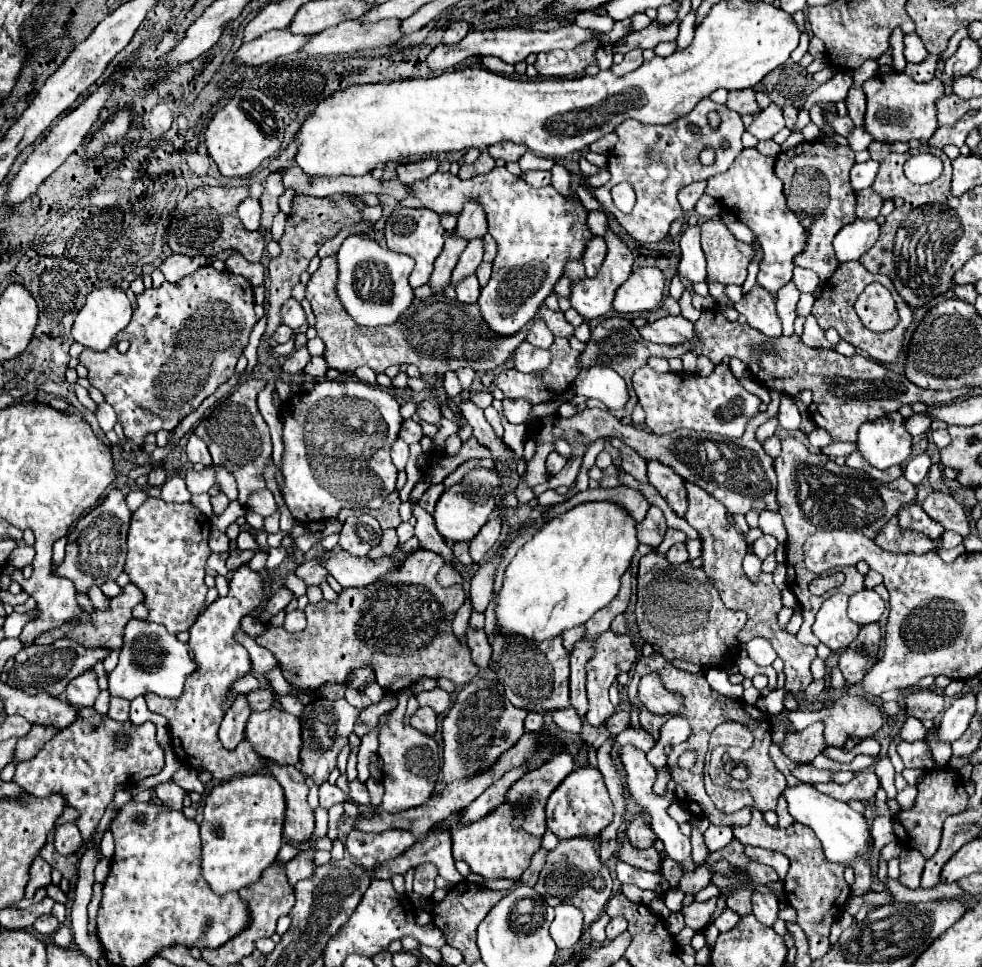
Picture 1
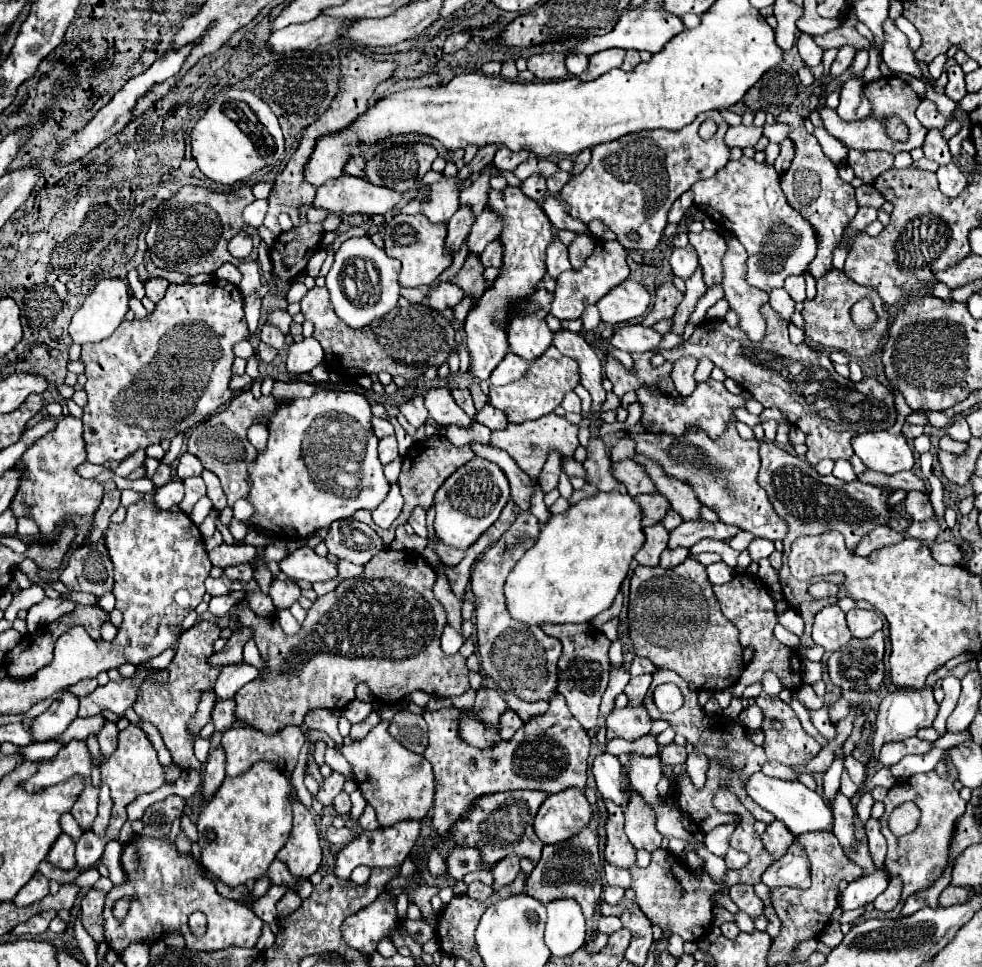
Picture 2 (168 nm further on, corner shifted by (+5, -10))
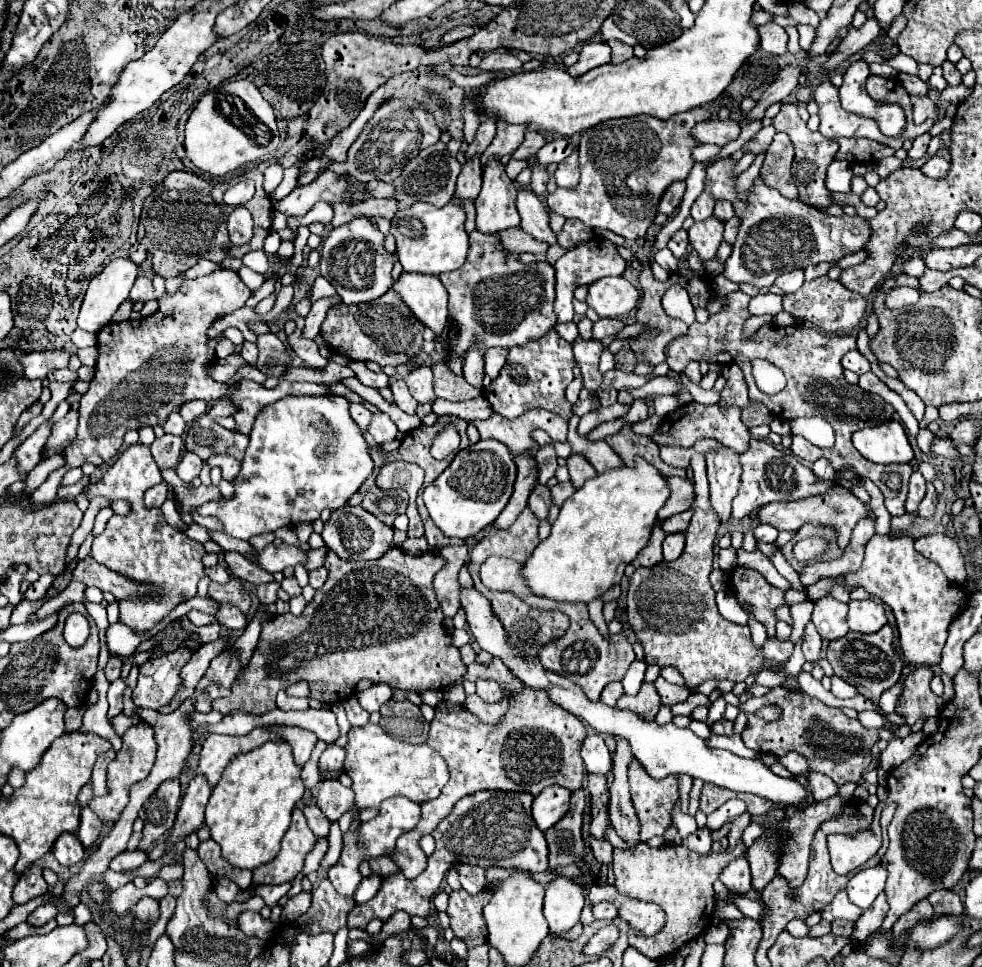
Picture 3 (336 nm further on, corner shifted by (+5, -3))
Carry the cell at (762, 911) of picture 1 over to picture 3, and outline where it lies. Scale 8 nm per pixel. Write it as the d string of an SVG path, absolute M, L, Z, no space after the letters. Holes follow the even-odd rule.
M737 858L725 866L719 878L731 892L749 892L751 890L751 872L747 858Z

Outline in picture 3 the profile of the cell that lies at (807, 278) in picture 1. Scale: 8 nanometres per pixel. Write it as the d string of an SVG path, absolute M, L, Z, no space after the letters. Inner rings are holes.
M791 270L785 272L775 280L775 286L781 288L783 292L797 292L803 286L803 270Z

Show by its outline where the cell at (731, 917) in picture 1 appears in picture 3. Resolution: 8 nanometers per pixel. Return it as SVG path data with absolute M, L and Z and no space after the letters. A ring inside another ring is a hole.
M711 924L705 930L703 938L707 944L723 944L727 940L727 932L729 932L729 928L725 924Z

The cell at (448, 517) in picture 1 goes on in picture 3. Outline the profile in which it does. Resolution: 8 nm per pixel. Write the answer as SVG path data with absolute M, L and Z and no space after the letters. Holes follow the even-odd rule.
M479 440L457 452L449 468L423 492L425 506L431 514L431 520L445 536L469 538L491 526L501 510L507 506L517 468L513 456L505 444L497 440Z

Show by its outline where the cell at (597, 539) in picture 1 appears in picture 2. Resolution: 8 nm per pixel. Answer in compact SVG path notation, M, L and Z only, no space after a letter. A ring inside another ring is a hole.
M617 491L599 493L577 505L571 505L565 513L553 515L539 533L535 547L527 551L525 557L511 569L505 581L507 611L513 619L541 627L543 623L563 625L563 623L587 623L597 617L601 611L609 609L615 601L615 595L621 589L623 579L627 577L629 563L633 555L643 547L645 535L641 527L641 509L633 503L631 495L621 495Z

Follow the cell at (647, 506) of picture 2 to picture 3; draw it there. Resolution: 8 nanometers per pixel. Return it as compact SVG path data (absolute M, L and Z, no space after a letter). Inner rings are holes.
M685 476L685 478L669 478L669 486L671 486L671 496L669 496L665 508L661 508L661 512L659 512L661 522L665 518L673 516L673 514L689 510L693 500L695 500L693 480L689 476Z

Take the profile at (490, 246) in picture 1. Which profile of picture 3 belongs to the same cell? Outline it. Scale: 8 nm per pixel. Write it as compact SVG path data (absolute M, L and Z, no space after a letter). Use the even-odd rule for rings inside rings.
M521 226L517 228L507 228L507 230L501 230L497 232L505 250L509 252L533 252L533 254L547 254L547 248L549 244L541 244L539 240L533 240L533 236L529 236Z

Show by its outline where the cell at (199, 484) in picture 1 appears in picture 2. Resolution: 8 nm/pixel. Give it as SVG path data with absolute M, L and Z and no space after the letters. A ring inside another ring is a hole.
M169 481L167 485L163 485L155 491L155 503L159 509L169 509L173 505L179 505L183 495L185 495L183 481Z

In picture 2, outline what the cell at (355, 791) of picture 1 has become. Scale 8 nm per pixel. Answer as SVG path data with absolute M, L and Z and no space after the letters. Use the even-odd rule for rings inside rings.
M341 791L341 793L335 797L333 807L335 807L335 811L337 811L339 815L347 815L347 813L351 811L351 801L349 801L349 795L347 795L345 791Z

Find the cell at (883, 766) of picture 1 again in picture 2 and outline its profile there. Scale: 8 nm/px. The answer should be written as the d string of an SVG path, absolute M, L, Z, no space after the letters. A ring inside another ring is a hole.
M929 771L929 773L913 775L913 777L905 779L903 785L897 785L897 787L889 789L889 793L883 801L885 813L881 817L881 832L885 835L887 841L885 865L889 869L889 875L899 875L903 879L903 897L896 907L889 912L883 913L876 909L865 912L861 916L864 920L871 918L897 919L905 899L911 893L929 887L941 875L943 867L947 865L945 861L947 861L947 855L949 855L947 851L949 851L951 833L955 829L955 819L965 811L965 801L959 797L959 791L953 787L953 781L955 781L955 775L953 775L953 779L941 779L935 771ZM907 801L913 801L921 809L921 821L919 821L919 827L913 833L909 833L905 837L897 837L889 831L889 813L900 803L907 803Z

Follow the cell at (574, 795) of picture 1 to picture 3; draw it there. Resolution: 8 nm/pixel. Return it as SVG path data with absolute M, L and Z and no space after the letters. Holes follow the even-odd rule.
M549 786L545 788L545 792L535 796L531 814L537 828L545 832L547 828L555 826L569 810L569 800L571 800L571 792L561 786Z

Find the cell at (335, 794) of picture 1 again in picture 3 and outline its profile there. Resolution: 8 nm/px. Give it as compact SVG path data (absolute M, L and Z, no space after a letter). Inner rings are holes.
M329 744L327 750L321 754L319 766L323 770L335 770L335 772L343 772L343 760L345 760L345 748L337 746L337 744Z

